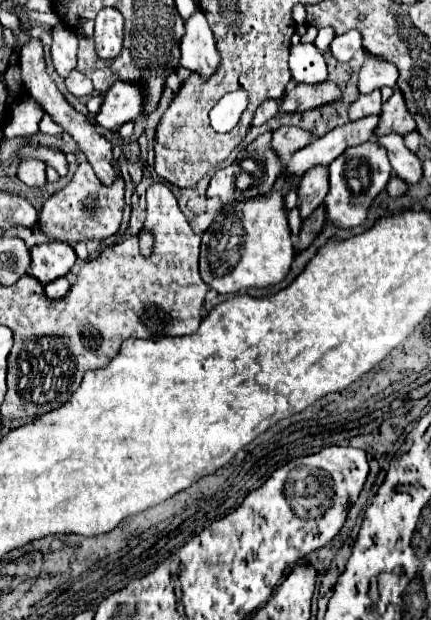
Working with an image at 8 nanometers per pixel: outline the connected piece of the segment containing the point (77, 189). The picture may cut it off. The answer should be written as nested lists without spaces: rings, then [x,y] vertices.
[[[85,161],[77,167],[71,183],[51,195],[51,199],[45,201],[41,213],[39,213],[39,233],[47,235],[51,241],[105,241],[113,237],[119,231],[121,217],[123,217],[123,177],[111,185],[111,189],[103,187],[103,183],[95,177],[91,165]]]

